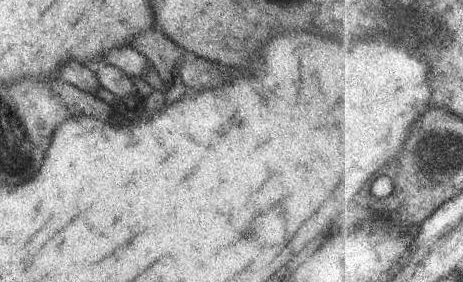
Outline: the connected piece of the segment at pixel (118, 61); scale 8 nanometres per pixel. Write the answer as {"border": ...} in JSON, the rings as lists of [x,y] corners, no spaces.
{"border":[[[132,46],[109,49],[109,51],[105,51],[103,59],[105,59],[105,63],[109,63],[113,65],[113,67],[124,71],[128,76],[139,77],[141,79],[151,68],[155,69],[155,67],[149,63],[149,59],[147,59],[145,55],[141,55],[141,53]]]}

